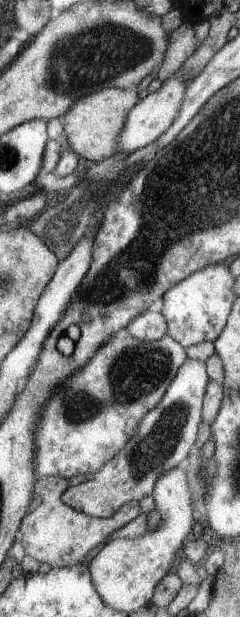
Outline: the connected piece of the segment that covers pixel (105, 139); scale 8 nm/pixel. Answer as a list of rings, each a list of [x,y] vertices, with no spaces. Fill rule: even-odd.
[[[109,88],[77,99],[71,111],[65,114],[64,135],[69,147],[77,156],[91,161],[103,161],[119,151],[119,133],[127,121],[131,108],[139,103],[139,95],[133,90]]]

